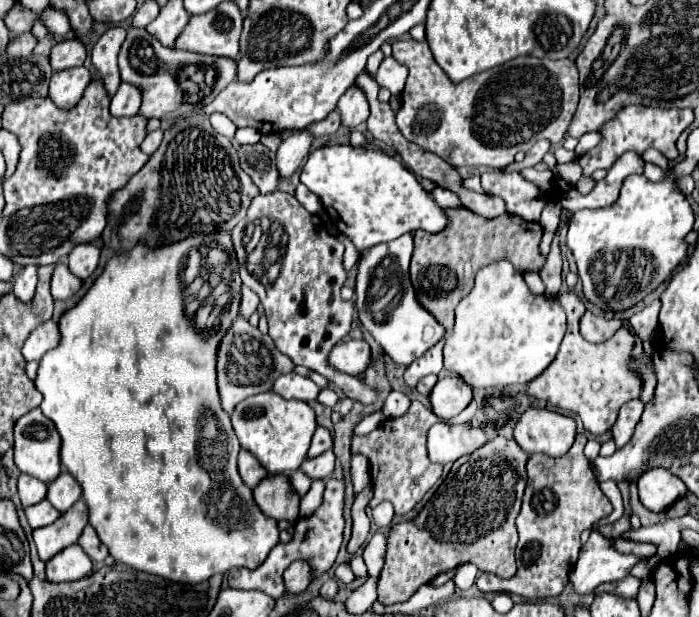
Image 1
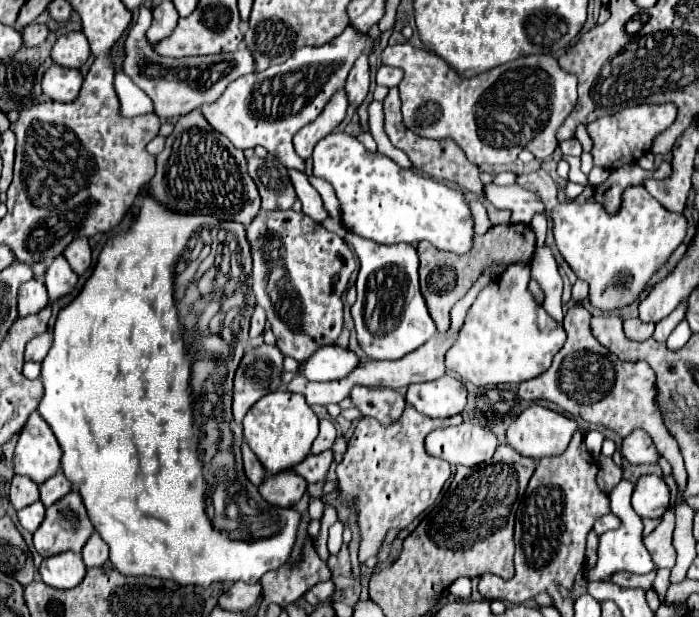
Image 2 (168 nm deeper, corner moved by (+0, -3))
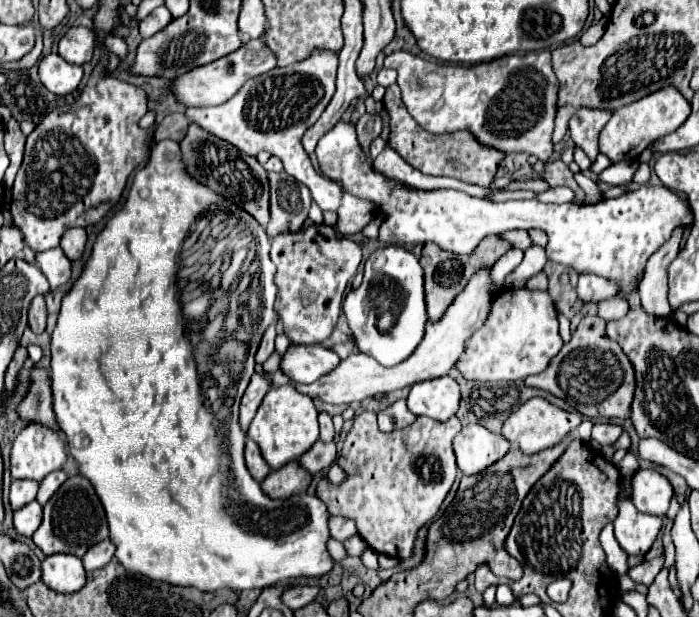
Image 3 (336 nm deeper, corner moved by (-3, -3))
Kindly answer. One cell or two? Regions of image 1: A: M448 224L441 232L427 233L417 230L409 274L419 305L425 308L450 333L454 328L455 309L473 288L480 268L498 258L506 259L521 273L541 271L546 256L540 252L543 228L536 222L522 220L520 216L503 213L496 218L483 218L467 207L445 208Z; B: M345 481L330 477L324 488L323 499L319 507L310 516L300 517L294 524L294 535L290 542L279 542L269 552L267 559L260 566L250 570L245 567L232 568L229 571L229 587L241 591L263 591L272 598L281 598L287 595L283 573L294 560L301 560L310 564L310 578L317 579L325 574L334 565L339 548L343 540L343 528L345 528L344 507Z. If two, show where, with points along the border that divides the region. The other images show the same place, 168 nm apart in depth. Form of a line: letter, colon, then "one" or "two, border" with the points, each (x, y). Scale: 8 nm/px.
A: one
B: one

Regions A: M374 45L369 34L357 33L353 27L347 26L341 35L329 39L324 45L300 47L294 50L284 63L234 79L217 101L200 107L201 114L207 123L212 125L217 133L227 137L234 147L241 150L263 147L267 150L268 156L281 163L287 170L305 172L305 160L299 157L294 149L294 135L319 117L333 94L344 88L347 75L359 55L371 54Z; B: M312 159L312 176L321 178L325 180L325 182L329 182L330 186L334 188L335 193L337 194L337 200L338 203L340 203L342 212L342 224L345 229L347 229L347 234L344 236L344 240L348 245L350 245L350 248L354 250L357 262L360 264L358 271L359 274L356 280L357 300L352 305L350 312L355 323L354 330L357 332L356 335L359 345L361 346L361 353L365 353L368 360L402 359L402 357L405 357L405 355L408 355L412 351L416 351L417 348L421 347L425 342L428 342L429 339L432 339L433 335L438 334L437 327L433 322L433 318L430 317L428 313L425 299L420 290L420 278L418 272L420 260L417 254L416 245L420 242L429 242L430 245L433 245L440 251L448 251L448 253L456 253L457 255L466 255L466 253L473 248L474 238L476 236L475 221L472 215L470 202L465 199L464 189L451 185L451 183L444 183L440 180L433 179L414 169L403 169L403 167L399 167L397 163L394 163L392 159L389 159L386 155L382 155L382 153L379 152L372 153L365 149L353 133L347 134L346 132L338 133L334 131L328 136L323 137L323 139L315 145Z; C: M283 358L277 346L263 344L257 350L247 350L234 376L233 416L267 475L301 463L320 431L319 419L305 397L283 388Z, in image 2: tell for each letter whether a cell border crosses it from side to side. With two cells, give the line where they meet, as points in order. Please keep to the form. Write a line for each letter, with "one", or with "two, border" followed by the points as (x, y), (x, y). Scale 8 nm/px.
A: one
B: two, border (347, 232), (350, 230), (362, 237), (370, 238), (383, 244), (403, 241), (415, 246)
C: two, border (283, 388), (265, 394), (245, 414), (241, 421), (241, 426)

